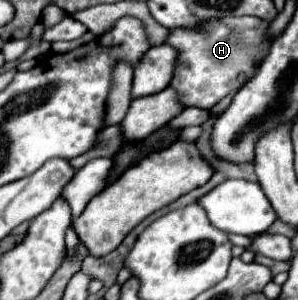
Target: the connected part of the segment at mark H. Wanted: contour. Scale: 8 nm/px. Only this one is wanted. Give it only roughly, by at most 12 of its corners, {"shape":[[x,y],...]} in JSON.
{"shape":[[226,17],[172,29],[170,87],[212,109],[254,77],[268,23]]}

